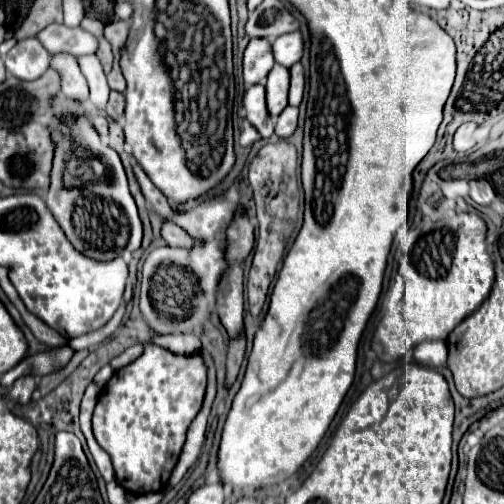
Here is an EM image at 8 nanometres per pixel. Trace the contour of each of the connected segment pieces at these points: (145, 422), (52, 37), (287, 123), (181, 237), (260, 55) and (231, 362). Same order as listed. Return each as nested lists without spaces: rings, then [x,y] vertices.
[[[147,344],[145,352],[131,364],[119,368],[111,380],[101,390],[99,402],[93,412],[93,434],[99,446],[111,456],[117,482],[133,492],[133,494],[147,494],[147,492],[161,492],[171,476],[171,470],[177,464],[181,454],[187,428],[191,418],[199,412],[199,406],[205,396],[207,372],[203,366],[203,358],[199,354],[193,356],[177,356],[161,346]]]
[[[49,24],[37,34],[37,38],[51,54],[67,52],[73,56],[81,56],[93,54],[99,48],[99,40],[91,32],[83,28],[67,28],[63,24]]]
[[[290,105],[279,114],[279,118],[275,122],[275,134],[279,138],[289,138],[295,132],[295,128],[297,128],[297,114],[299,114],[299,110]]]
[[[167,220],[161,224],[161,238],[169,246],[191,246],[191,238],[187,238],[187,234],[183,234],[183,230],[179,230],[179,226],[175,226],[173,222],[167,222]]]
[[[251,40],[243,54],[243,82],[245,86],[263,84],[275,60],[271,58],[271,44],[263,40]]]
[[[245,336],[239,338],[239,342],[231,342],[229,344],[229,352],[227,352],[227,372],[225,372],[225,388],[229,390],[239,374],[239,366],[243,362],[243,354],[245,354]]]

